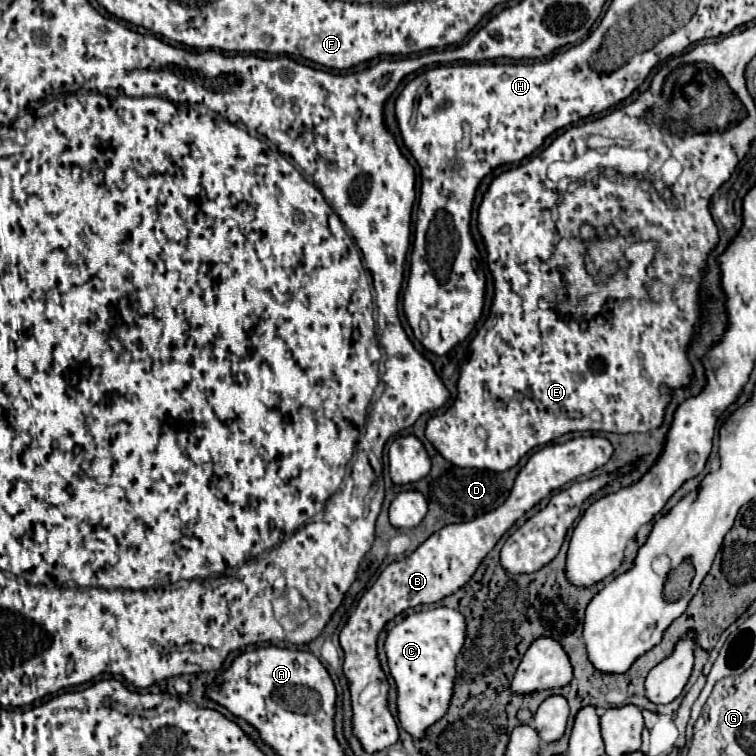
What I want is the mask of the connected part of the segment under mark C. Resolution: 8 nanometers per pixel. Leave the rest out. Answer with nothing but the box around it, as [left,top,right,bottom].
[385,607,465,737]

